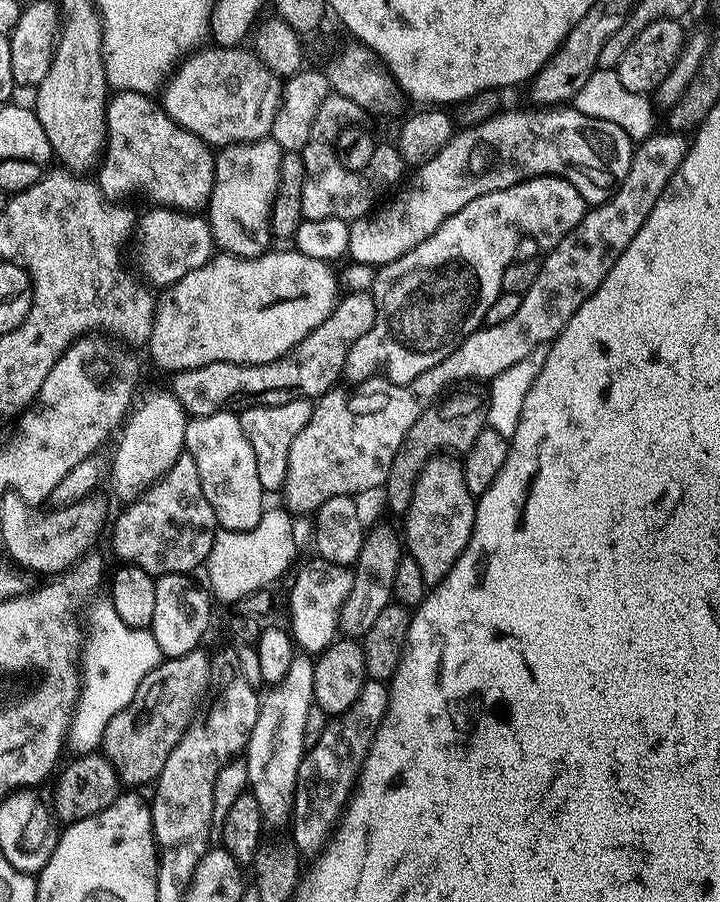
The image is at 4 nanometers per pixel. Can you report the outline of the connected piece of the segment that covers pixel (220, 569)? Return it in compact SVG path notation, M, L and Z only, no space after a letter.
M269 507L260 519L259 526L252 532L217 531L206 561L207 587L217 601L235 602L246 594L257 592L269 583L268 579L278 579L291 566L292 555L296 552L296 540L292 537L289 513L277 508Z

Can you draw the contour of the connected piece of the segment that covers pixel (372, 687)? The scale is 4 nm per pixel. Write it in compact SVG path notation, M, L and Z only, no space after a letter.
M365 679L362 690L358 690L358 698L354 698L342 715L329 719L322 730L322 738L318 738L318 742L314 742L314 746L307 749L301 758L290 825L292 840L302 851L319 853L335 829L388 709L388 690L389 685L385 681Z

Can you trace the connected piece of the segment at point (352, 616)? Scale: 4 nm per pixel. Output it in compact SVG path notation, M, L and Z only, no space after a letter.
M376 524L364 532L360 553L354 563L354 586L350 586L350 594L346 594L346 602L340 607L338 628L345 637L362 638L374 626L378 614L393 603L392 587L394 586L394 570L398 570L398 562L402 555L402 540L388 524Z

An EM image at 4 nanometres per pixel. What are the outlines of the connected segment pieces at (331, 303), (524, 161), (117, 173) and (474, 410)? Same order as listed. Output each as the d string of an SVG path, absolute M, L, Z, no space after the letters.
M269 250L263 256L255 256L249 260L244 259L243 256L213 255L212 259L206 261L201 268L190 270L190 274L186 274L178 282L169 284L167 288L159 293L160 300L158 296L154 304L152 328L149 329L146 337L148 352L152 355L153 362L158 367L165 368L168 374L185 372L191 368L201 368L214 362L230 362L231 364L265 364L266 362L274 362L278 357L285 356L298 342L302 342L302 338L306 338L306 334L314 331L331 314L333 308L336 307L338 276L335 271L331 272L328 268L331 267L325 261L307 257L306 254L297 250L291 250L291 252Z
M532 106L529 109L529 112L501 110L489 120L461 127L448 144L442 146L434 158L430 158L430 162L419 165L413 171L416 173L412 176L412 184L405 183L391 197L393 200L389 204L381 203L371 214L351 221L347 255L358 264L379 266L394 262L426 242L430 234L439 230L442 222L458 214L462 206L474 202L474 198L506 190L524 180L533 180L536 176L562 177L570 182L570 186L574 186L574 190L578 190L585 205L606 203L616 192L616 187L624 181L626 174L630 174L634 141L626 134L626 130L622 130L622 126L614 126L614 122L602 122L602 118L586 118L586 114L571 106Z
M116 92L108 101L108 143L99 165L98 183L100 191L109 201L119 196L132 196L141 192L152 199L153 205L173 208L177 212L196 214L207 205L216 181L216 156L213 149L202 138L190 130L178 126L174 118L165 114L151 95L143 92Z
M455 392L445 395L439 403L420 414L414 426L410 426L408 437L404 440L404 447L390 466L386 491L388 491L388 504L397 514L403 513L408 505L414 483L410 474L415 473L421 467L422 458L429 457L439 450L467 454L470 446L474 446L474 438L478 438L478 434L486 427L485 397L481 393L479 396L476 392Z

